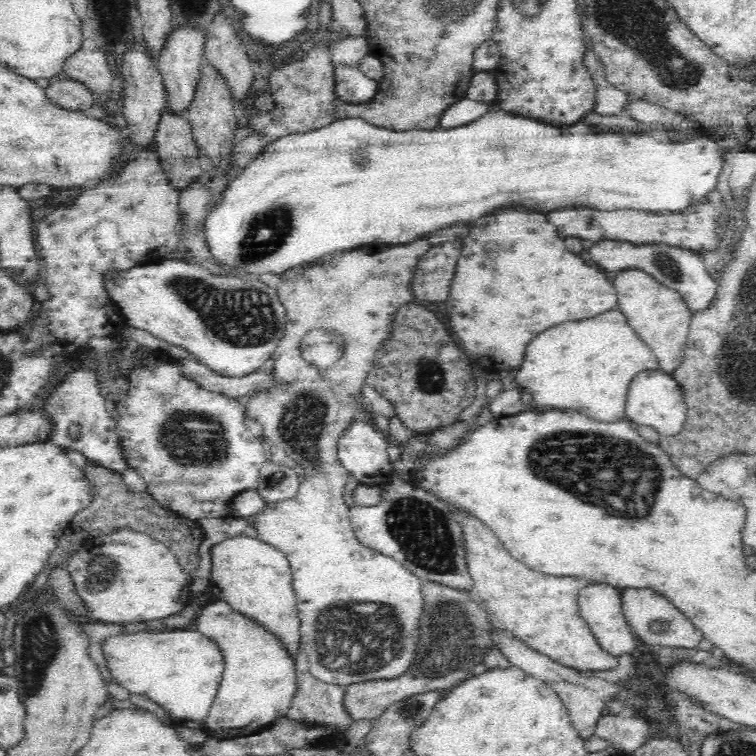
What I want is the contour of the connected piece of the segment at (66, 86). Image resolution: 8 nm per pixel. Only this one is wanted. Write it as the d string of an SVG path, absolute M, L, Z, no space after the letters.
M72 79L56 81L43 88L46 99L60 108L85 113L92 106L92 92L81 82Z

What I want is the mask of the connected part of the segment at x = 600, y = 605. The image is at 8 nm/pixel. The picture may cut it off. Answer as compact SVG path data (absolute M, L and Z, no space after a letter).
M592 584L592 586L582 586L578 596L580 615L586 619L588 626L592 629L598 643L602 649L614 655L632 654L634 646L638 646L639 641L636 636L630 633L628 623L623 614L623 592L610 586L610 584Z

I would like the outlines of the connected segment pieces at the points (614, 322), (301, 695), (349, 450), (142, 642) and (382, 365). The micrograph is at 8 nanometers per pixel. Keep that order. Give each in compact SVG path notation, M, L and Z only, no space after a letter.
M618 308L598 314L590 320L578 320L570 324L558 324L534 336L524 352L522 366L510 373L512 384L520 392L532 394L532 402L544 408L572 408L598 422L616 422L623 419L624 394L630 381L640 372L658 369L654 353L639 339L628 326L626 317Z
M300 648L300 654L296 658L295 679L296 690L292 697L292 702L286 716L300 721L312 721L332 727L336 730L344 730L348 728L355 720L349 714L347 706L344 705L344 696L346 696L346 686L340 686L322 682L314 678L309 671L305 652Z
M354 419L341 432L337 440L337 455L342 468L354 476L360 484L380 487L388 483L391 478L392 464L388 458L384 433L361 419Z
M194 628L174 632L134 632L106 638L102 642L102 652L111 679L118 686L126 688L131 694L156 702L166 712L172 712L176 720L204 720L223 673L223 658L218 656L218 647L214 648L216 645L212 640L206 638Z
M415 302L402 305L391 316L389 336L373 358L373 365L367 372L365 385L388 399L395 408L395 414L402 424L415 434L428 434L434 429L454 424L460 413L471 405L476 397L476 382L471 374L472 360L446 331L446 326L435 313Z

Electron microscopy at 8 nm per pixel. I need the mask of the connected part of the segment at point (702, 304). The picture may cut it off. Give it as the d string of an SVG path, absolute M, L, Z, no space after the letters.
M602 240L594 244L588 252L592 256L592 262L606 272L622 272L622 270L632 270L632 268L644 270L655 282L682 295L683 302L692 314L708 310L716 298L718 281L712 279L707 272L706 262L693 250L690 252L682 248L662 248L662 244L654 248L646 248L646 246L634 248L632 244L614 244L610 240Z

